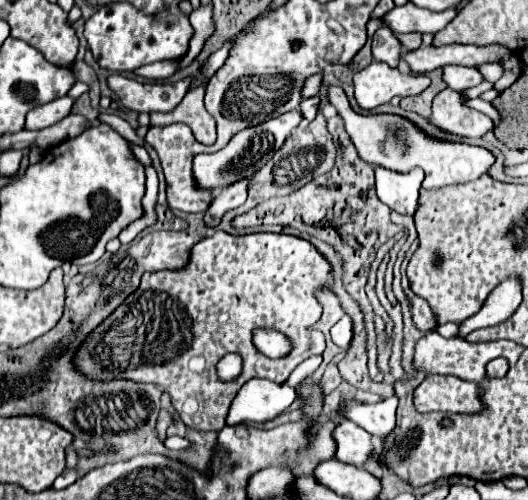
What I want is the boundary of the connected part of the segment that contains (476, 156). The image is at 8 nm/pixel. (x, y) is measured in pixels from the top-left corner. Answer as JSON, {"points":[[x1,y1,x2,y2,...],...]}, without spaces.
{"points":[[329,86,327,100,337,108,339,116,345,122,345,130,351,136,351,142,355,144,355,148,363,160,367,160,371,164,381,164,383,168,393,168,395,172,407,172,407,170,419,166,425,172,423,188,427,188,427,190,477,180,495,162,495,156,485,148,429,140,419,128,415,128,409,120,405,120,401,116,393,116,393,114,361,116,361,114,353,112,341,86]]}

